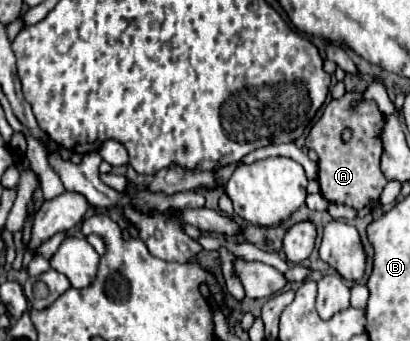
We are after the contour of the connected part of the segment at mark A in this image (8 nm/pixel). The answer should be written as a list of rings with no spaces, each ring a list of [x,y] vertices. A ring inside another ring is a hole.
[[[346,92],[340,100],[332,100],[326,108],[322,118],[312,126],[306,148],[318,154],[318,184],[322,196],[328,202],[352,206],[356,210],[364,208],[368,202],[380,198],[382,188],[386,186],[384,174],[380,170],[380,156],[382,156],[382,132],[384,114],[378,110],[374,100],[364,100],[362,92]],[[352,100],[360,104],[354,108]],[[350,130],[350,140],[342,140],[342,132]]]

